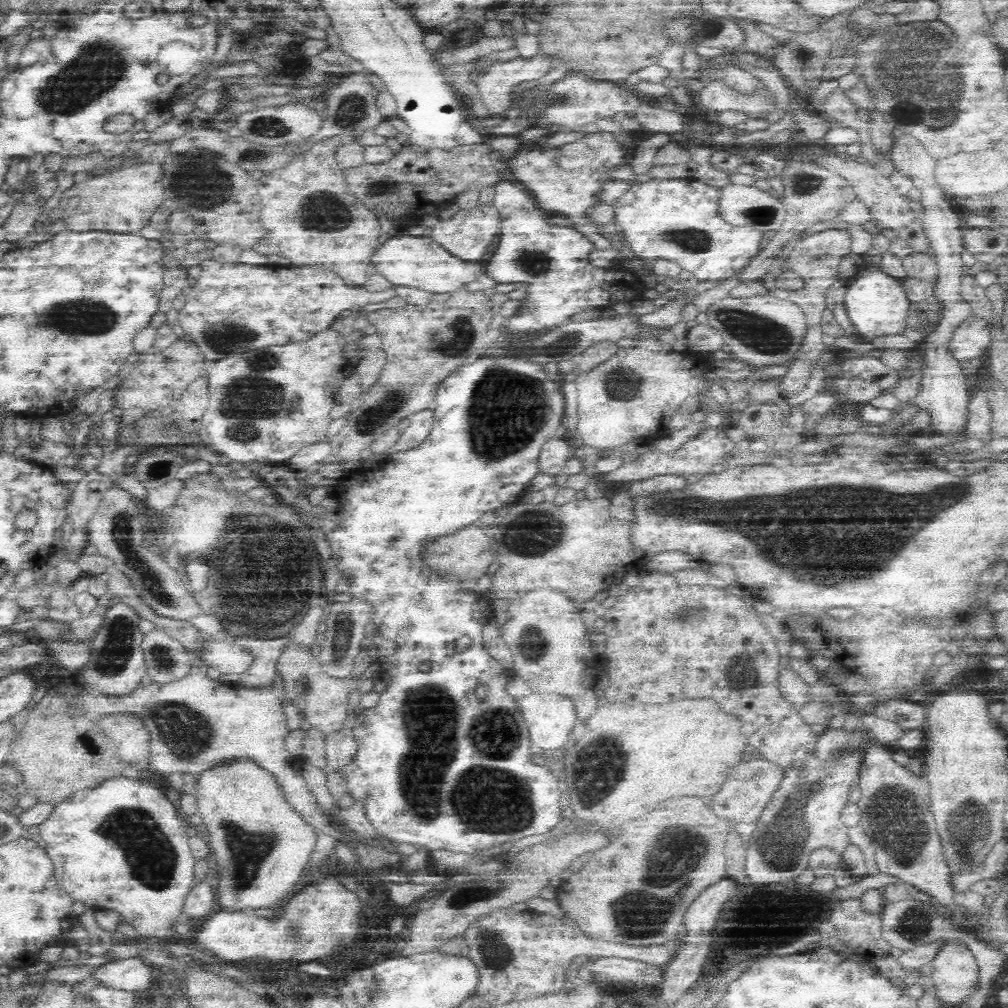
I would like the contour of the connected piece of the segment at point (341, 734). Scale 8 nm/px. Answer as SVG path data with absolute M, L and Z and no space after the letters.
M342 728L325 738L325 753L328 765L325 774L335 773L348 766L356 754L356 740L353 730Z

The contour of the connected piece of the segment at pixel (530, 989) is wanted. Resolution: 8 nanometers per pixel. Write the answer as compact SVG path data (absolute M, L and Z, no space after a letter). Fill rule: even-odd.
M512 907L495 910L477 918L464 930L461 937L470 950L468 958L478 968L476 994L496 1006L562 990L566 970L574 966L572 960L582 954L592 958L620 957L666 968L674 958L676 950L676 942L670 941L639 947L602 939L594 940L568 921L532 910L516 912ZM486 948L490 948L490 960L486 958Z

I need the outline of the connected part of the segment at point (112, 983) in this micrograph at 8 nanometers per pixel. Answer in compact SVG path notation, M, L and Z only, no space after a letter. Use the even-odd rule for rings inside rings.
M136 957L97 966L89 976L100 987L133 993L147 991L153 986L154 970L154 966L141 957Z

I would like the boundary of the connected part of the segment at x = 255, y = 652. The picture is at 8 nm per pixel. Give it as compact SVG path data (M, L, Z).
M288 636L275 639L252 639L238 637L238 644L248 648L252 655L250 666L239 676L244 688L266 688L274 684L275 666L281 650L291 640Z

